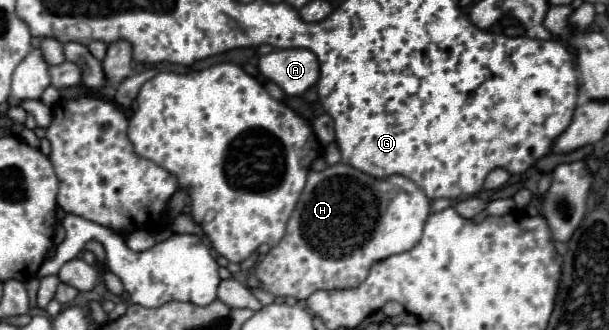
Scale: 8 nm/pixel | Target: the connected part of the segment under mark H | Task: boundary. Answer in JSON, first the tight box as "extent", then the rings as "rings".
{"extent":[255,163,431,299],"rings":[[[337,163],[323,171],[311,171],[307,185],[299,197],[299,203],[287,223],[285,237],[265,255],[255,267],[255,275],[261,281],[261,289],[275,297],[307,299],[319,289],[347,289],[359,285],[371,265],[389,255],[413,249],[423,233],[423,225],[431,211],[431,199],[403,175],[391,175],[387,179],[375,179],[355,167]]]}

